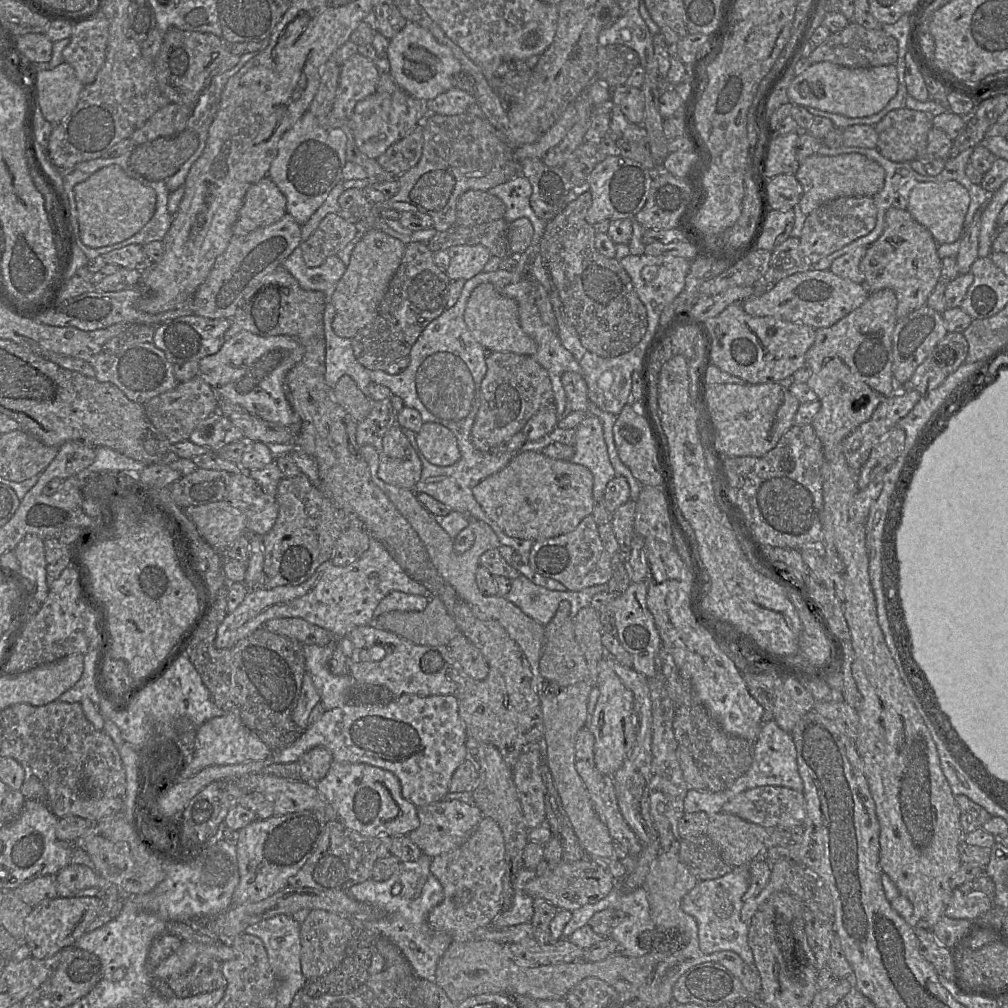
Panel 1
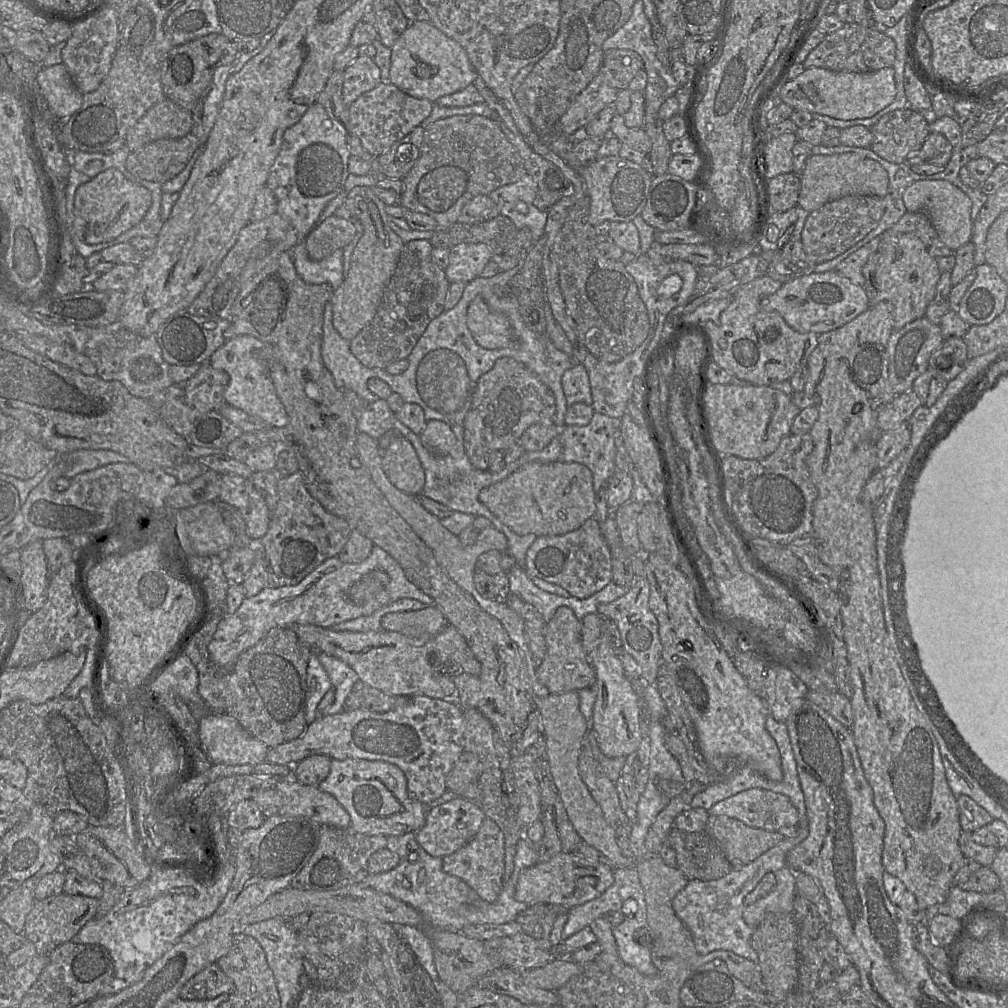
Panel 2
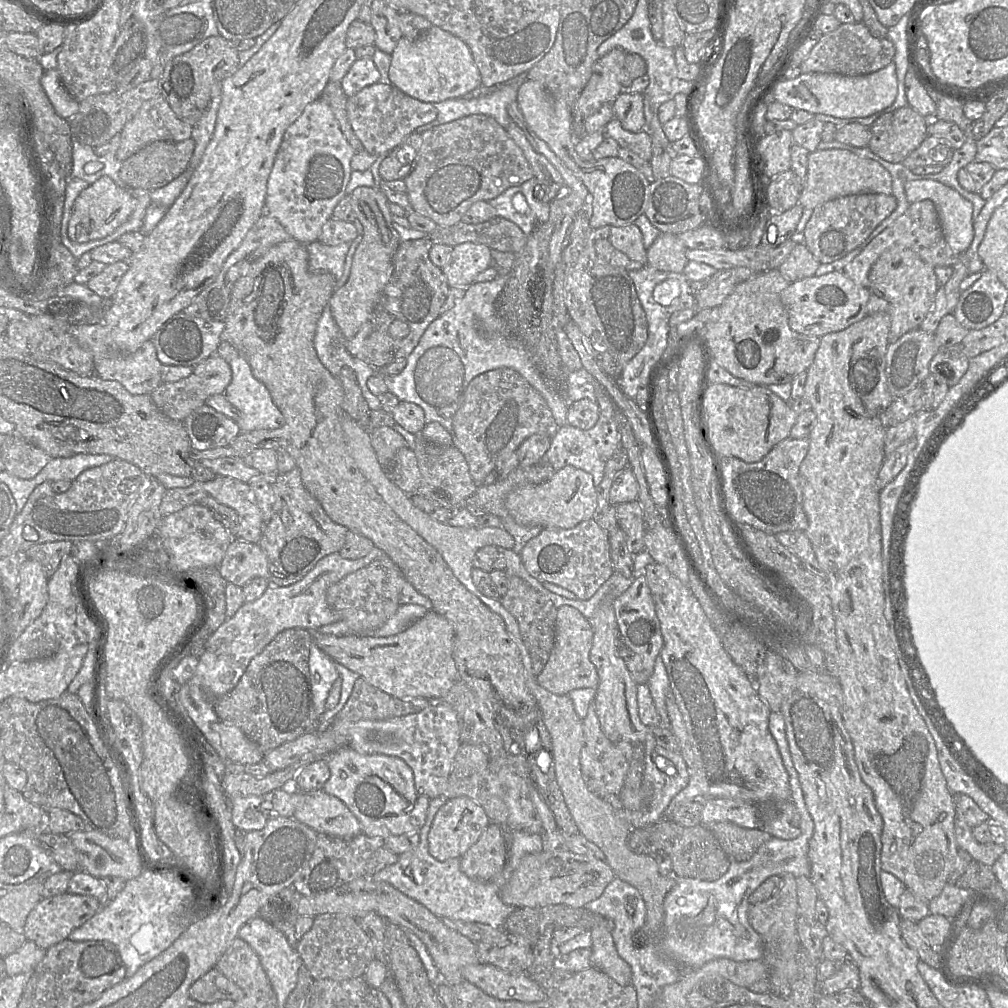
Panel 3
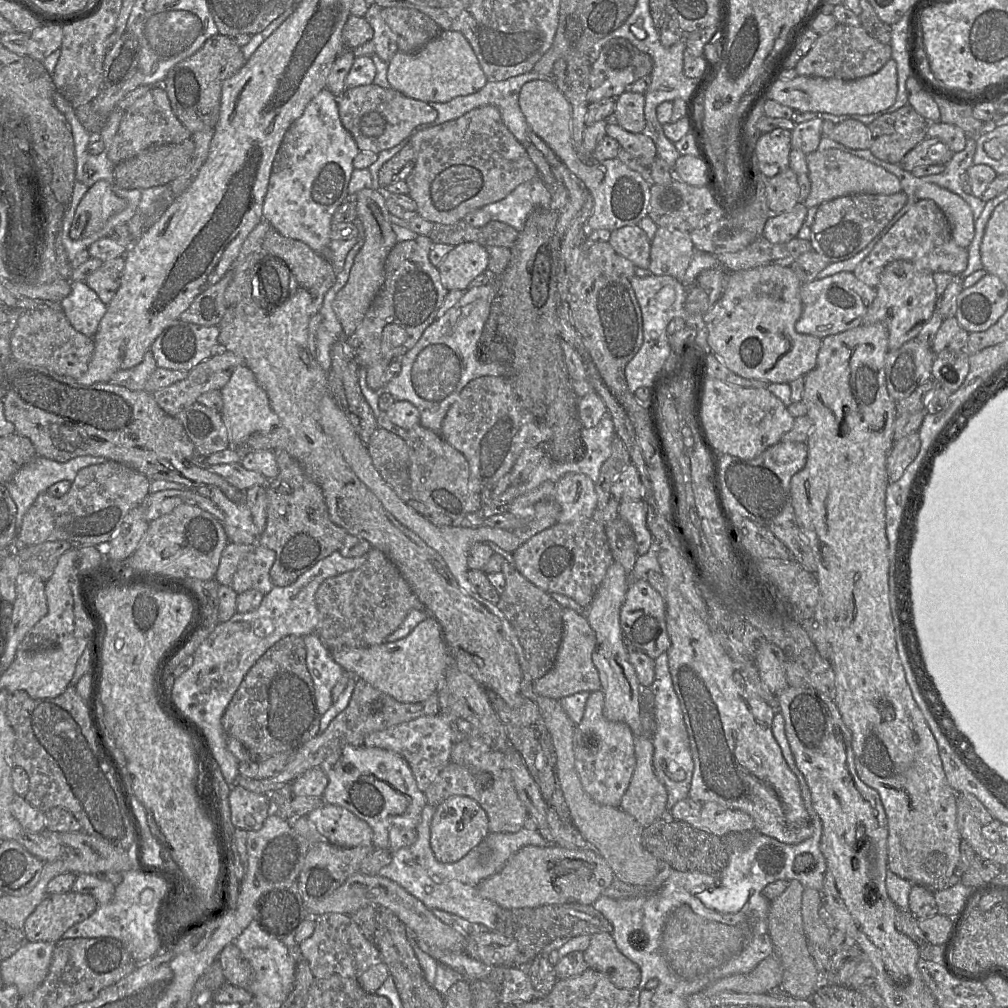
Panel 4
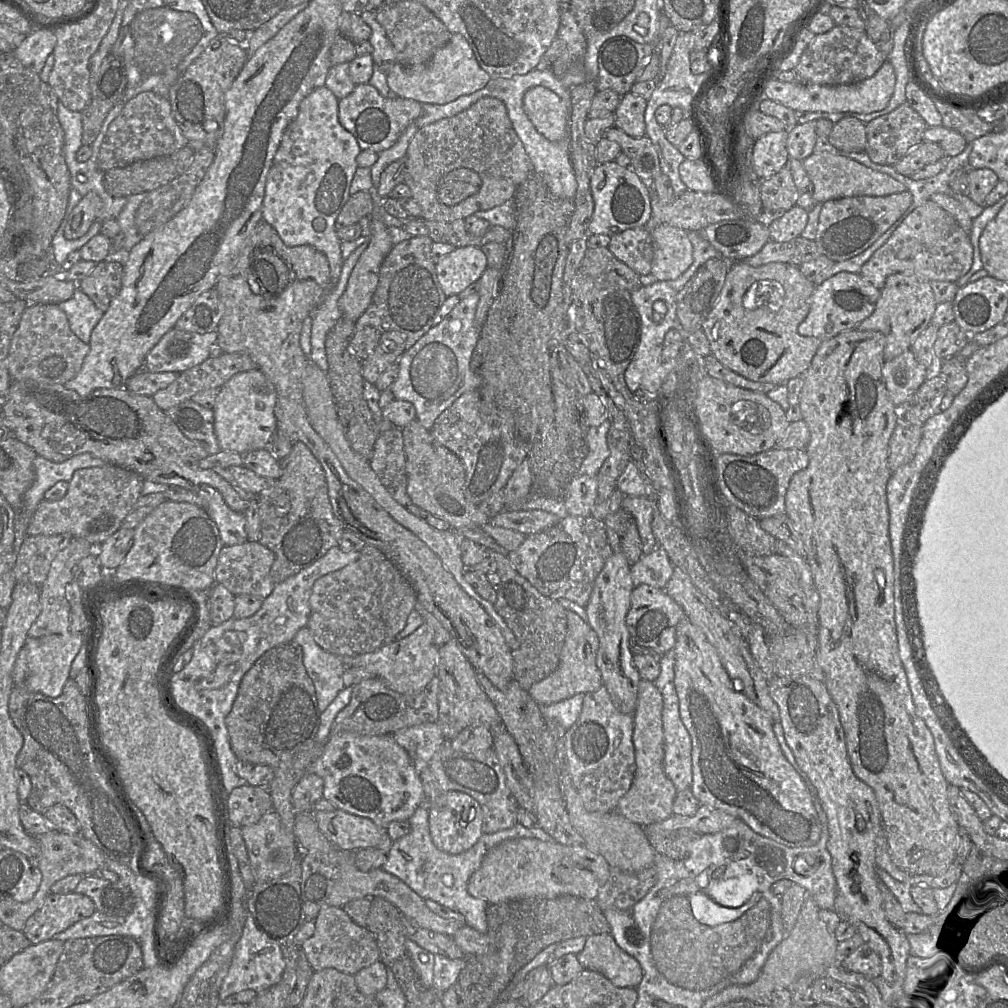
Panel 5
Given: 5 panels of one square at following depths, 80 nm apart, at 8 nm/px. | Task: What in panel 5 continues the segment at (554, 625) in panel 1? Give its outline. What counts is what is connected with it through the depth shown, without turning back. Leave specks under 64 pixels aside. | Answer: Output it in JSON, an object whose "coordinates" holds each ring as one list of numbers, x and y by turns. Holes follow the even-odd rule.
{"coordinates":[[567,611,567,633,558,667,547,678,533,684,529,690,531,698,540,706,550,706,580,693,588,694,598,691,603,685,602,675,596,664,598,649,598,636,587,621,576,613]]}

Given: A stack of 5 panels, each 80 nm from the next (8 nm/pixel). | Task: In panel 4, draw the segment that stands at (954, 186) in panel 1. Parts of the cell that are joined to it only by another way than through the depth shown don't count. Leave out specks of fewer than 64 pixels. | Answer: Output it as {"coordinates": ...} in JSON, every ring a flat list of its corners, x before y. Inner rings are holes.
{"coordinates":[[925,183,915,191,918,200,932,200,945,214,955,243,968,248,974,237,974,218,970,206,957,194,933,183]]}

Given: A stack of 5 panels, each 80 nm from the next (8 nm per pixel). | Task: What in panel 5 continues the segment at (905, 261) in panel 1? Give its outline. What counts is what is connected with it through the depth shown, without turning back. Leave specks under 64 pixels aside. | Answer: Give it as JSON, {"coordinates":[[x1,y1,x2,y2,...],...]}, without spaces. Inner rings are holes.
{"coordinates":[[891,274,872,314,853,329,883,333,886,337,884,360,889,361,911,348,916,338,931,324,936,305,930,281,910,274]]}

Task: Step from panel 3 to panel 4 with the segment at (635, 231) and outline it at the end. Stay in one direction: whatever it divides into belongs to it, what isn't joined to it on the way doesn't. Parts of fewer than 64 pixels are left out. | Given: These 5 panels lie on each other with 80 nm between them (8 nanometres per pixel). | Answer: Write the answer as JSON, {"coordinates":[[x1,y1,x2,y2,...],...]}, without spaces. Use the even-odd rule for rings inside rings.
{"coordinates":[[629,225,611,231,608,242,616,253,636,267,649,268,652,241,639,226]]}

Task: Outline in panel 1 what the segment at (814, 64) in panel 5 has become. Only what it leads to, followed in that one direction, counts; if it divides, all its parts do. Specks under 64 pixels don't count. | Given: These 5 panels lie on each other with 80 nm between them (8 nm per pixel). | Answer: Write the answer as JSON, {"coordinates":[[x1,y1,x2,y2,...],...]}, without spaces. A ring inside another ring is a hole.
{"coordinates":[[850,21,844,29,831,33,808,57,811,64,828,61,849,68,895,65,897,58,898,43,894,37,882,29,866,29,854,21]]}

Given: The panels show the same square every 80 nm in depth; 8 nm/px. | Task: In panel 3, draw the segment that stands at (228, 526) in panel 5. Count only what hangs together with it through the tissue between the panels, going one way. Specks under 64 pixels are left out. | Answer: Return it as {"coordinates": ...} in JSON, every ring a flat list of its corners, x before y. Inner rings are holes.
{"coordinates":[[218,476,204,483,207,493,219,503,234,509,239,516,237,538,250,543,259,543,264,521,260,508,253,500,248,483,235,478]]}

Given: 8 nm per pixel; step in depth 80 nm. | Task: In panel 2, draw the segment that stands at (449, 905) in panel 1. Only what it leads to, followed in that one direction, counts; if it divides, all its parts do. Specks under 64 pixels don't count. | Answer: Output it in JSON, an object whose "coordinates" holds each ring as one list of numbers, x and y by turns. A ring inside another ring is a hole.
{"coordinates":[[485,818,478,833,456,852,442,858,444,872,463,880,480,899,493,903,503,889,505,870,504,835,499,826,490,818]]}

